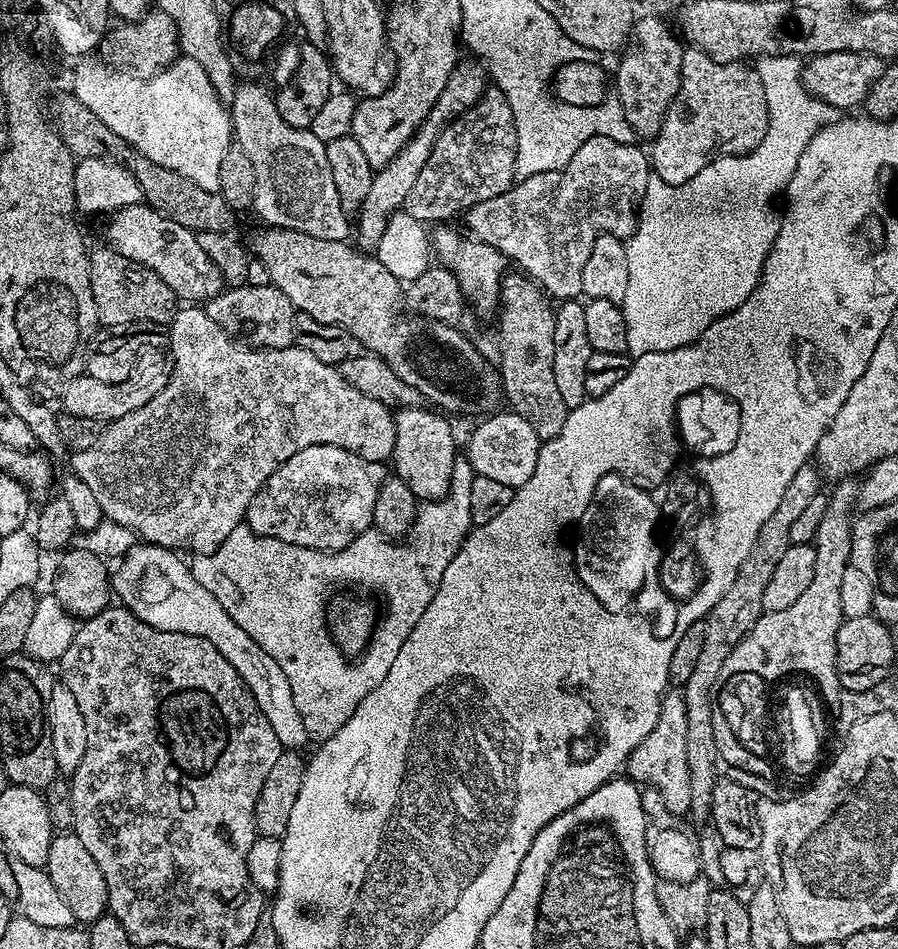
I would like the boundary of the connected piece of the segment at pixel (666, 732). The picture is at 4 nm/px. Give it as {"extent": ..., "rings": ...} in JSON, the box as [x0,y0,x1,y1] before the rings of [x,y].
{"extent":[626,690,691,816],"rings":[[[669,690],[664,693],[660,701],[658,723],[629,754],[626,772],[637,785],[657,788],[675,816],[684,816],[691,809],[690,766],[686,762],[686,702],[683,691]]]}

